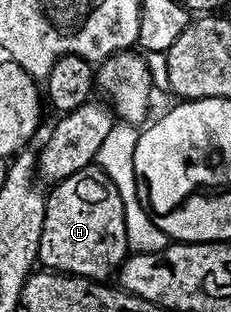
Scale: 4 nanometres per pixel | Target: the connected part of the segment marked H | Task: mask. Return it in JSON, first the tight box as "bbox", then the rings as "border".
{"bbox":[39,164,130,279],"border":[[[90,164],[82,171],[74,171],[74,175],[55,182],[51,189],[44,203],[39,264],[45,270],[71,273],[73,277],[108,279],[111,273],[113,276],[130,253],[126,239],[126,215],[122,207],[122,195],[118,195],[118,187],[114,187],[114,183],[100,168]]]}

